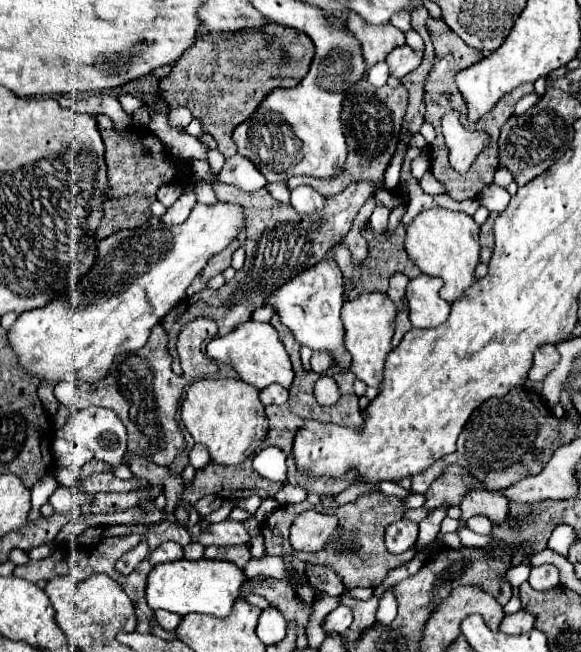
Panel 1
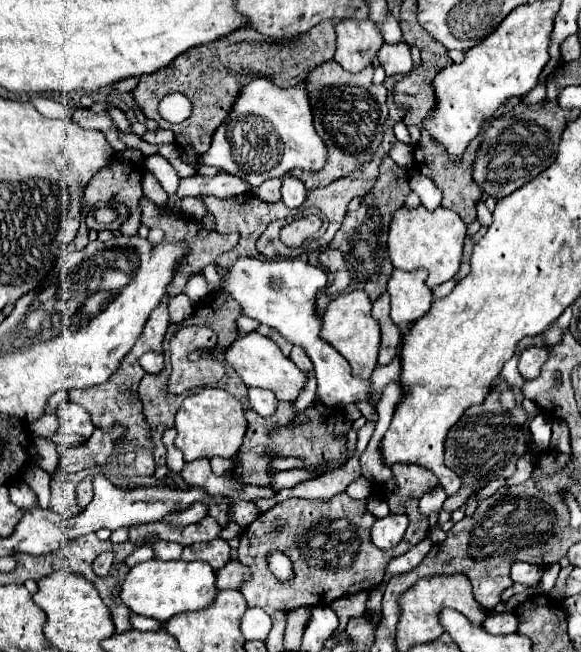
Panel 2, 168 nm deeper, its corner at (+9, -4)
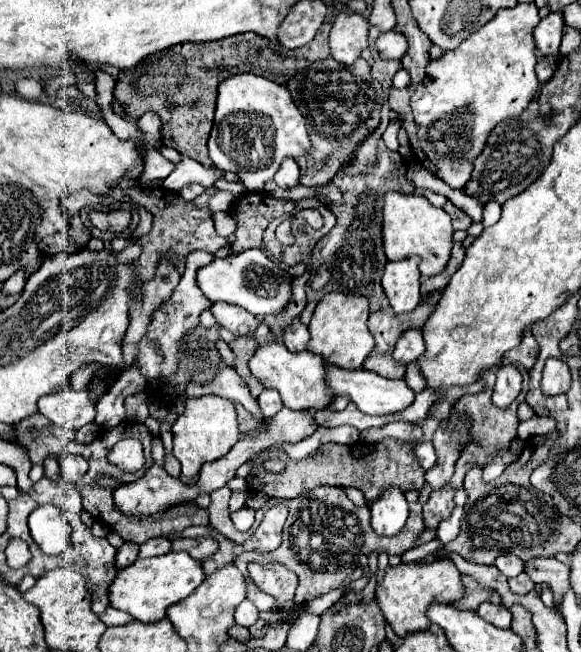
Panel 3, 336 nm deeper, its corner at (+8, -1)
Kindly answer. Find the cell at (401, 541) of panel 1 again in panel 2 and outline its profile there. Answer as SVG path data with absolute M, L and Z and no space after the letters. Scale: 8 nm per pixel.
M389 514L385 518L377 518L377 522L371 528L371 540L381 550L393 548L401 542L407 526L409 520L405 514Z

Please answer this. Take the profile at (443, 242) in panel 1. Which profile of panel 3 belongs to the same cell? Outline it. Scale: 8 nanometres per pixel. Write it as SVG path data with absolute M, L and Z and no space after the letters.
M390 191L384 197L382 215L384 215L384 223L382 223L384 253L390 261L418 255L418 257L422 257L420 273L424 277L440 275L446 269L446 265L450 261L452 245L454 245L454 239L452 239L454 227L452 227L452 217L444 209L430 205L430 201L426 197Z

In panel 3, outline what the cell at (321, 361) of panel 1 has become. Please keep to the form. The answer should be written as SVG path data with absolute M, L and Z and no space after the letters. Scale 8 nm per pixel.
M298 319L286 329L284 333L284 339L282 343L292 351L292 353L298 353L298 351L306 351L306 345L310 341L310 333L308 333L308 327L302 325Z

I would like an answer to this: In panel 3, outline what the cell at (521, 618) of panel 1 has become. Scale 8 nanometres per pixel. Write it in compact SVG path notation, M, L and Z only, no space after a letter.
M482 603L482 605L476 609L476 613L478 613L484 621L488 621L488 623L500 627L500 629L510 629L512 615L510 615L510 611L508 611L504 605Z

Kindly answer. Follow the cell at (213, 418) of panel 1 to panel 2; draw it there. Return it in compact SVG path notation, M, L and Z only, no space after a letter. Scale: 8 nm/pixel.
M201 388L201 392L183 400L181 410L175 416L175 428L179 432L175 446L183 452L185 462L193 462L199 458L231 458L247 432L247 420L241 402L225 390L219 388Z

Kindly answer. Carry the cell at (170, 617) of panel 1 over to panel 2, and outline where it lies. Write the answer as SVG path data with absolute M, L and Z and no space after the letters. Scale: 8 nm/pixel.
M131 614L129 622L131 622L131 626L135 630L157 630L157 628L161 628L161 624L157 624L157 620L153 620L153 618L141 618L137 614Z

